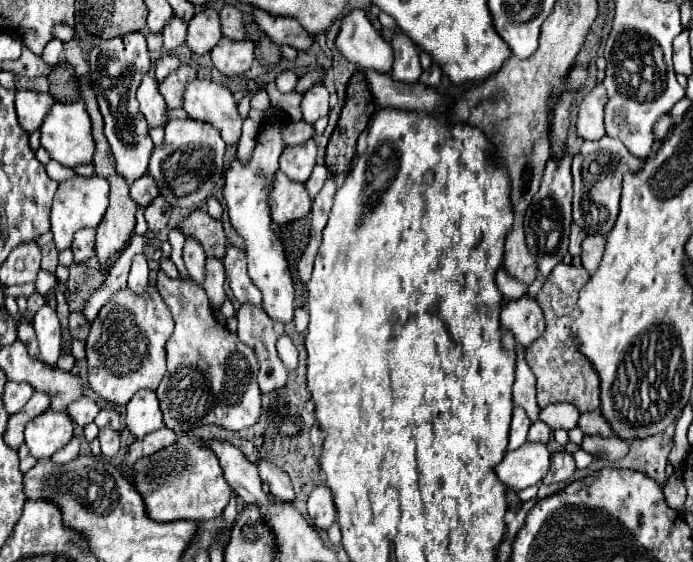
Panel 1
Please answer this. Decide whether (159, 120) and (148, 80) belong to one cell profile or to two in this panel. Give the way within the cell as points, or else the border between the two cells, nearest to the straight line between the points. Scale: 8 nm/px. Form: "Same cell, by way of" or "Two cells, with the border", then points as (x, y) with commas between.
Same cell, by way of (148, 100)

